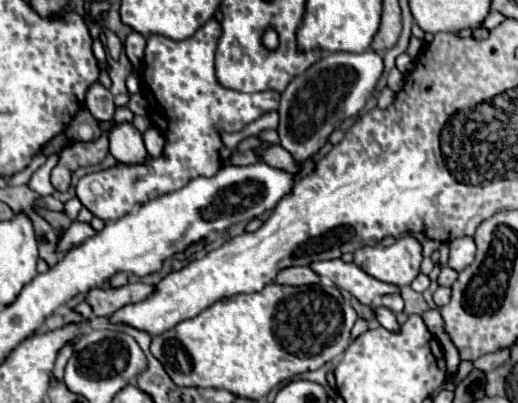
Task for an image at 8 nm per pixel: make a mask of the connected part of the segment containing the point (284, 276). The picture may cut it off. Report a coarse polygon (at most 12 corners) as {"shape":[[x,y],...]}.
{"shape":[[287,267],[275,279],[281,285],[301,287],[319,283],[309,267]]}

